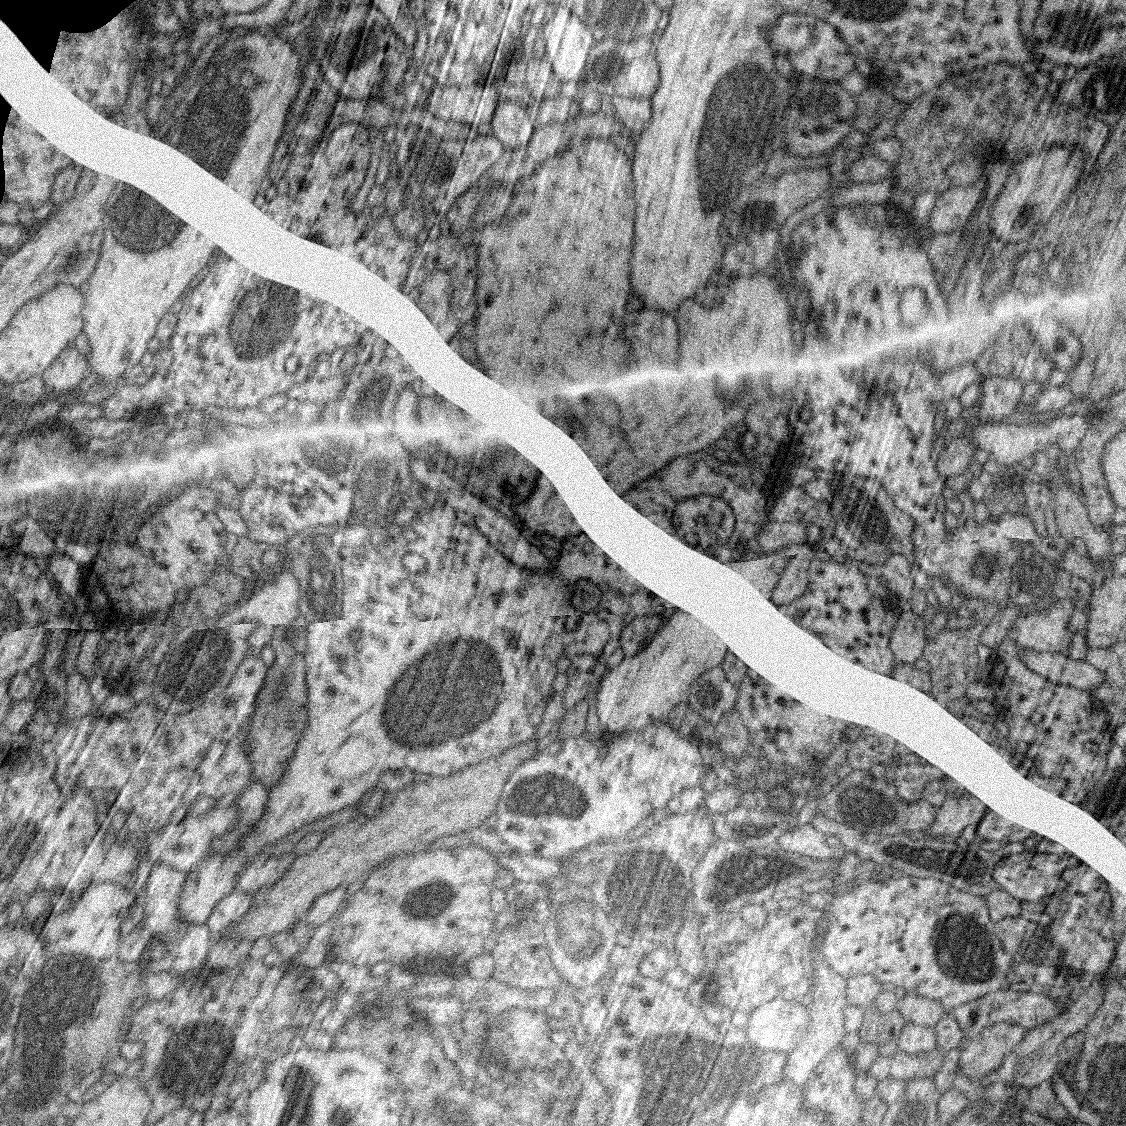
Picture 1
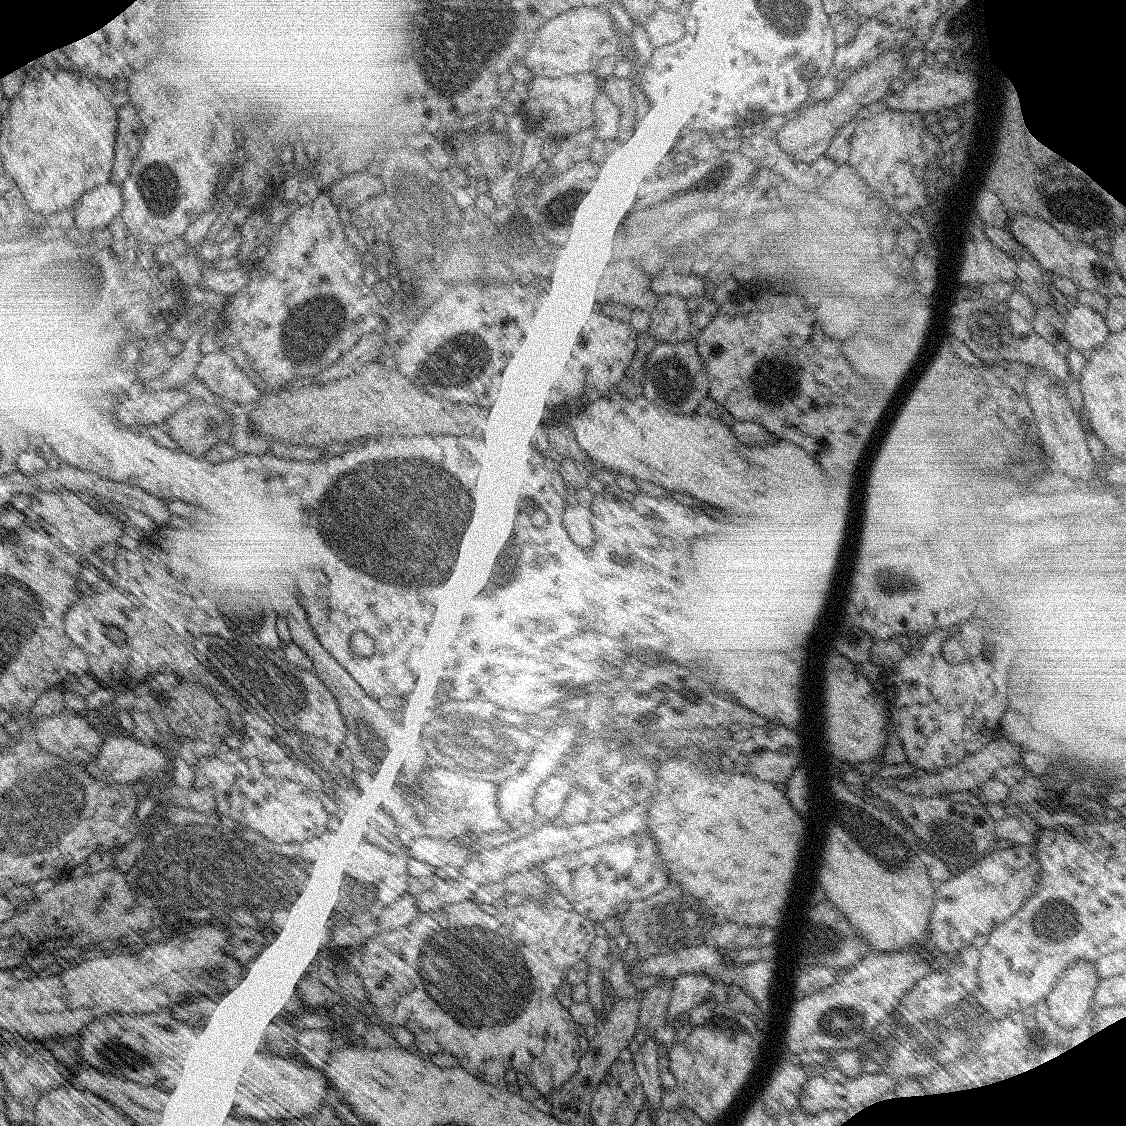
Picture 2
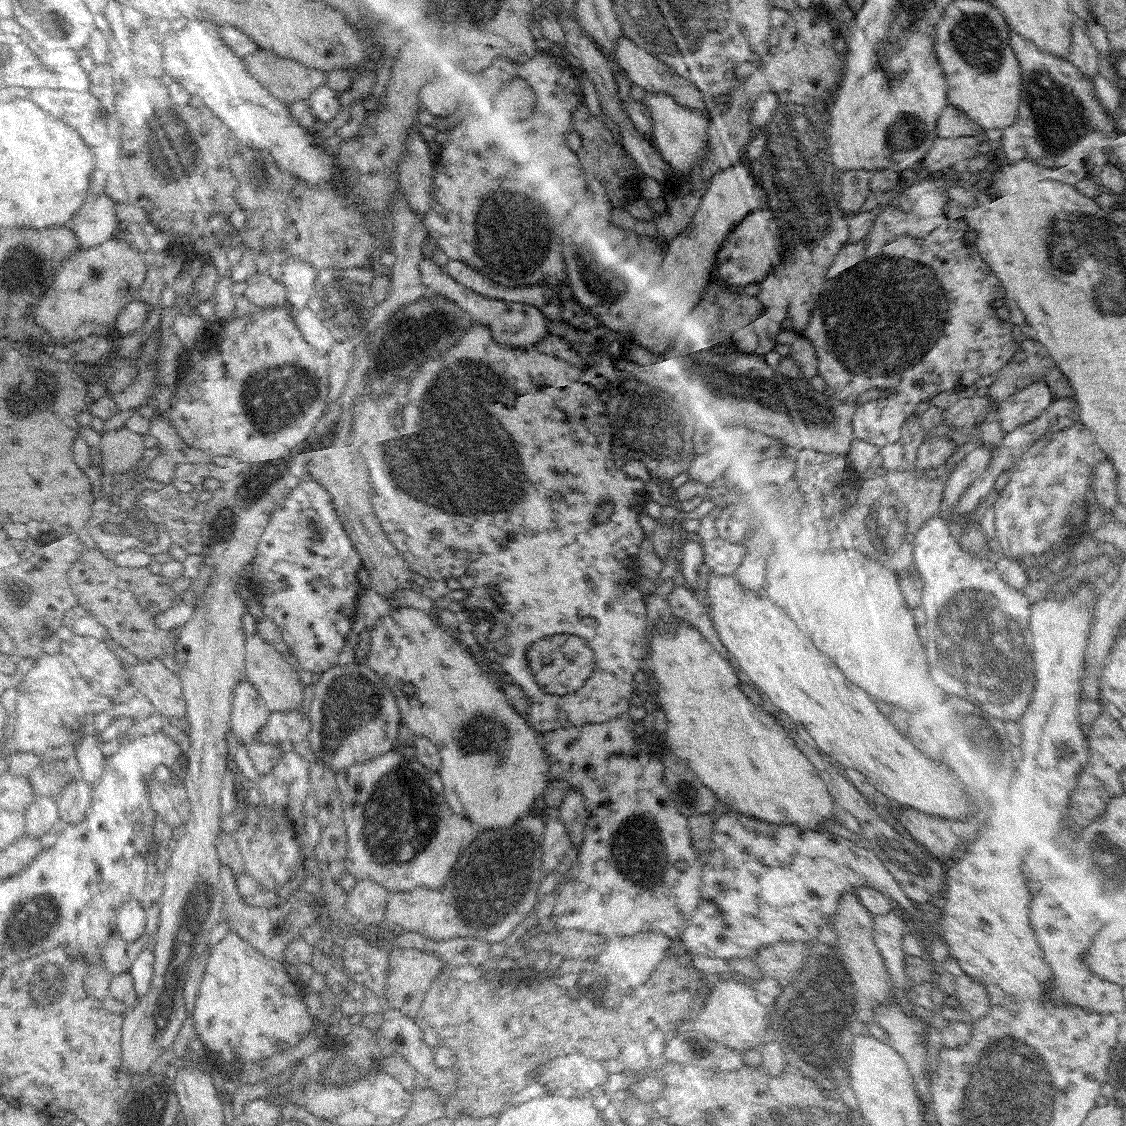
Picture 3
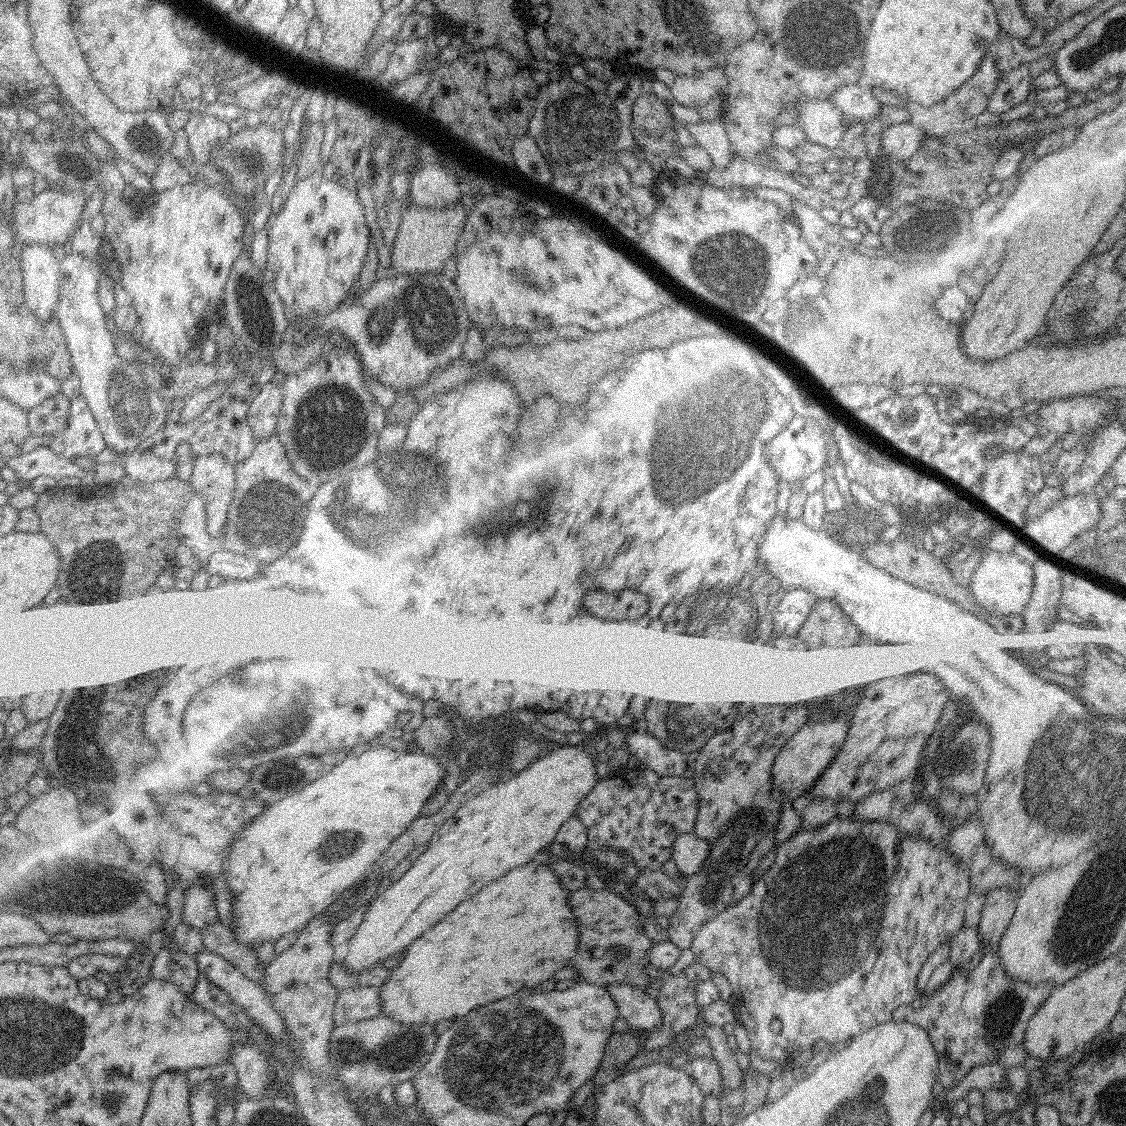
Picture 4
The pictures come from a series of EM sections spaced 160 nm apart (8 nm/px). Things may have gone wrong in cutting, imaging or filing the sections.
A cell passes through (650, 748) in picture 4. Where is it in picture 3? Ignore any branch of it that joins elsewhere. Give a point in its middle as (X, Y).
(707, 467)

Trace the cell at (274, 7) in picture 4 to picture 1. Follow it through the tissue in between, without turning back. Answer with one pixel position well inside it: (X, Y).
(911, 1038)

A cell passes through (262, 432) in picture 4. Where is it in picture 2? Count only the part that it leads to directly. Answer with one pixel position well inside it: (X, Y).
(839, 319)

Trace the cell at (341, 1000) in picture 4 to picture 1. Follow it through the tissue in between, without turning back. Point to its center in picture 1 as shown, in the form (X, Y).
(635, 114)

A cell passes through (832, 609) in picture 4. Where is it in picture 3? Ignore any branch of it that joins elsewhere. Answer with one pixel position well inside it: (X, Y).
(716, 312)

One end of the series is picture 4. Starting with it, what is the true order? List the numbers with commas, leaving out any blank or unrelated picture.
4, 3, 2, 1

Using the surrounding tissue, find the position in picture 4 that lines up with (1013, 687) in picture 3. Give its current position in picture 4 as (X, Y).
(467, 1093)

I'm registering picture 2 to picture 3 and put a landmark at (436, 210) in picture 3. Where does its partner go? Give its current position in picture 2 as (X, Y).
(184, 534)

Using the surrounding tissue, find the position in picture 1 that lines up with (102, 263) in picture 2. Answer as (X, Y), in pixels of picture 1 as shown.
(231, 1068)

